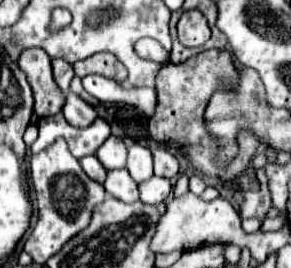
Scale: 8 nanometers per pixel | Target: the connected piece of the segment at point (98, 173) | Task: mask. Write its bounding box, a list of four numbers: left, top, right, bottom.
[79,155,107,183]

